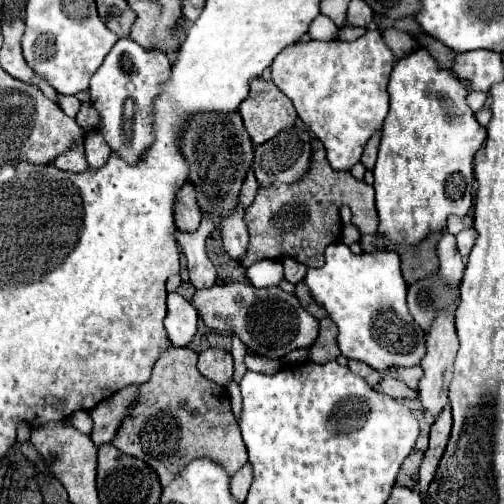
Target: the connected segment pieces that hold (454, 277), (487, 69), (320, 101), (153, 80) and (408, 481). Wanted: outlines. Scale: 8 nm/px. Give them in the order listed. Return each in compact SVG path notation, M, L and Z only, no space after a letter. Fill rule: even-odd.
M443 234L443 238L439 240L439 246L437 246L437 254L439 254L439 274L449 280L449 284L457 284L461 282L463 278L463 270L465 270L465 264L463 264L463 258L457 250L457 242L455 242L455 236L453 234Z
M473 50L455 54L453 72L467 80L471 90L489 92L489 88L503 80L503 64L501 54L491 50Z
M379 30L365 32L361 38L353 42L343 40L311 40L311 42L295 42L283 48L271 64L271 80L273 84L293 102L299 118L313 130L313 134L323 142L327 150L327 160L335 170L351 170L371 138L375 130L383 126L383 120L389 110L389 94L387 82L393 68L393 52L383 42Z
M123 38L123 40L117 40L117 44L111 48L111 52L105 56L103 64L91 78L91 106L97 110L97 114L101 118L97 130L103 134L103 138L111 146L111 150L117 156L121 156L127 164L139 164L141 156L145 156L145 152L149 150L149 146L155 140L155 136L153 136L153 104L161 92L161 84L165 84L165 80L169 78L169 72L171 72L171 64L169 64L169 58L165 52L155 50L155 48L145 50L137 42Z
M413 450L401 470L399 470L399 476L397 476L397 484L399 486L407 486L407 488L415 488L417 482L419 482L419 466L421 466L421 460L423 460L423 452L421 450Z

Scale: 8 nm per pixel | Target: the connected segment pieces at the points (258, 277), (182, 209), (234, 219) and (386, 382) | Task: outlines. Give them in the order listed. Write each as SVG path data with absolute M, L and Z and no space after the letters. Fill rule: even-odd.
M260 260L246 268L246 276L249 282L256 288L279 286L283 276L283 264L281 260Z
M183 184L175 200L175 226L179 230L193 232L199 228L199 222L201 222L201 210L195 200L195 188L193 184Z
M239 204L221 224L221 236L223 236L225 252L237 262L245 258L247 244L249 244L249 236L247 236L247 226L245 226L243 214L245 214L245 210Z
M385 374L385 378L381 380L381 384L377 386L379 392L395 398L395 400L401 400L401 398L417 398L417 390L411 390L407 388L407 384L403 384L401 380L395 380L391 378L389 374Z

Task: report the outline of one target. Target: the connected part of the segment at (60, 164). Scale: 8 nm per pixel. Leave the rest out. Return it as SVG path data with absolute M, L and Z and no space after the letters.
M71 148L65 154L61 154L59 158L55 158L53 166L59 168L59 170L65 170L65 172L73 172L73 174L85 172L87 170L85 150L83 148Z

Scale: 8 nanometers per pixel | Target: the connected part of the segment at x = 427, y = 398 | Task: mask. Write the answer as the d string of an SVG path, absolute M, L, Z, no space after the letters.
M443 312L437 316L431 332L427 334L427 354L421 360L421 368L425 374L419 382L419 400L421 400L423 408L427 412L431 412L435 418L441 414L441 410L447 404L447 392L449 392L449 384L453 380L453 362L455 362L457 348L459 348L459 340L455 334L455 316L453 316L453 312Z

